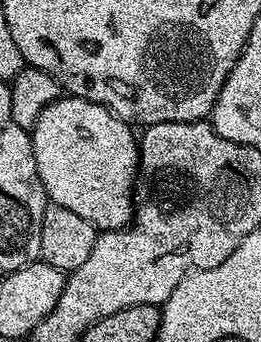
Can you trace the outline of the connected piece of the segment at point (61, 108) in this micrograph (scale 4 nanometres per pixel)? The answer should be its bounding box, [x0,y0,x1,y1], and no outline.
[30,94,138,230]

